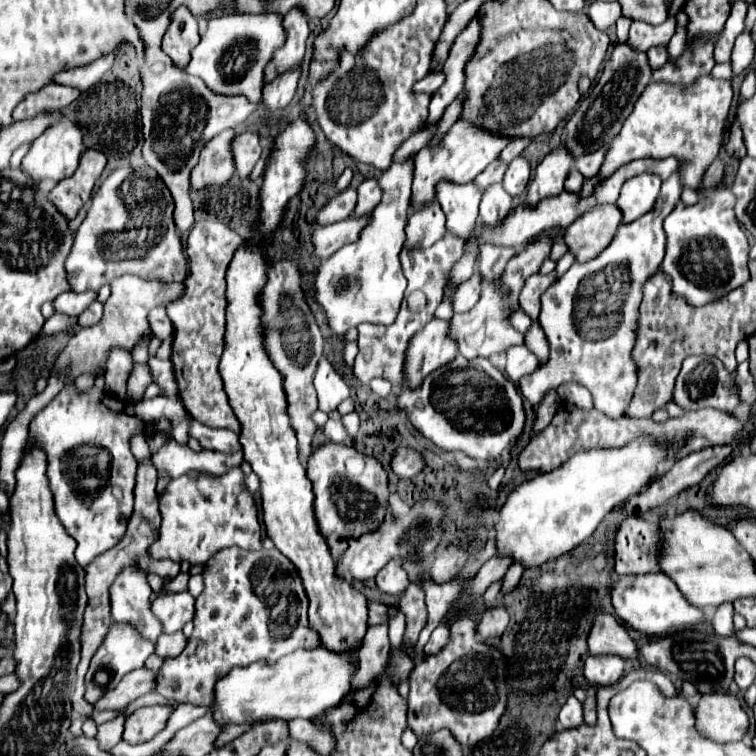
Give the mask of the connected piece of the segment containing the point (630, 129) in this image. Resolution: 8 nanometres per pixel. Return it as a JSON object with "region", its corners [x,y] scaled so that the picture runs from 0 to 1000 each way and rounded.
{"region":[[[940,101],[925,103],[909,124],[898,124],[898,119],[888,119],[888,114],[877,108],[861,108],[851,124],[845,127],[837,148],[829,153],[821,175],[806,188],[806,198],[800,212],[784,235],[774,235],[771,249],[766,254],[769,262],[782,259],[784,251],[808,233],[821,217],[843,212],[843,209],[877,209],[893,206],[898,209],[898,233],[906,249],[922,249],[935,220],[948,209],[951,196],[956,190],[959,161],[964,153],[970,132],[970,119],[964,106],[946,106]]]}

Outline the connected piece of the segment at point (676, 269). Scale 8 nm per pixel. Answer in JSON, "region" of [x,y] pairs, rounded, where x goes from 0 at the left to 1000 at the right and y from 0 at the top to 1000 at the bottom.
{"region":[[[954,246],[951,251],[938,254],[933,262],[927,262],[917,272],[906,272],[903,267],[898,267],[877,294],[880,307],[882,307],[882,336],[874,354],[880,362],[888,365],[890,386],[903,392],[914,405],[933,405],[964,389],[967,384],[983,378],[991,370],[991,354],[988,354],[991,320],[970,283],[970,272],[972,272],[972,259],[967,257],[962,246]]]}

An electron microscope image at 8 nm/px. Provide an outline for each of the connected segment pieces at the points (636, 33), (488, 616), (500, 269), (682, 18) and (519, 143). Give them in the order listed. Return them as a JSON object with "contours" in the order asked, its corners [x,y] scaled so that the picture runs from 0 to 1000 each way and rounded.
{"contours":[[[[837,29],[832,37],[832,61],[835,66],[856,69],[864,61],[874,61],[874,37],[856,34],[853,29]]],[[[657,802],[647,810],[642,810],[642,815],[636,817],[631,833],[634,833],[639,847],[647,847],[647,844],[660,844],[668,836],[671,825],[673,825],[671,807],[665,802]]],[[[636,323],[634,339],[631,339],[631,357],[642,373],[663,368],[668,360],[671,344],[681,339],[679,328],[660,328],[655,323]]],[[[896,16],[898,19],[898,40],[893,42],[893,48],[888,50],[888,56],[882,58],[882,71],[885,71],[885,82],[893,82],[903,66],[906,66],[906,58],[909,58],[909,40],[906,40],[906,32],[909,32],[909,21],[906,16]]],[[[694,183],[694,185],[676,185],[676,188],[663,198],[660,212],[663,212],[665,217],[673,217],[681,206],[687,206],[687,204],[692,201],[692,196],[697,196],[697,190],[702,190],[702,188],[697,188],[697,183]]]]}

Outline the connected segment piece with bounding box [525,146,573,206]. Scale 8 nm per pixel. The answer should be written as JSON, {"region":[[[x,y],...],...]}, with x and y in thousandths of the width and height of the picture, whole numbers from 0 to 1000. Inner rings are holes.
{"region":[[[745,193],[724,204],[721,212],[708,225],[708,235],[700,241],[694,270],[710,272],[718,262],[739,259],[745,254],[745,241],[753,230],[755,217],[758,217],[758,209]]]}

